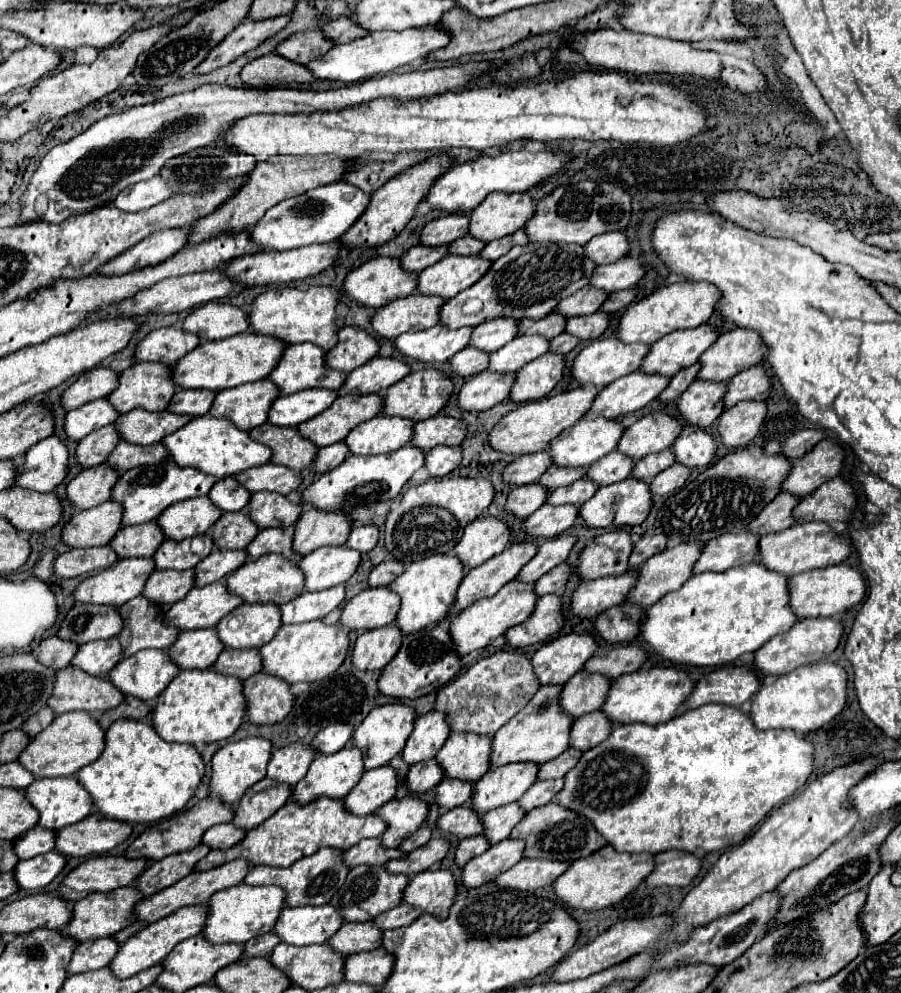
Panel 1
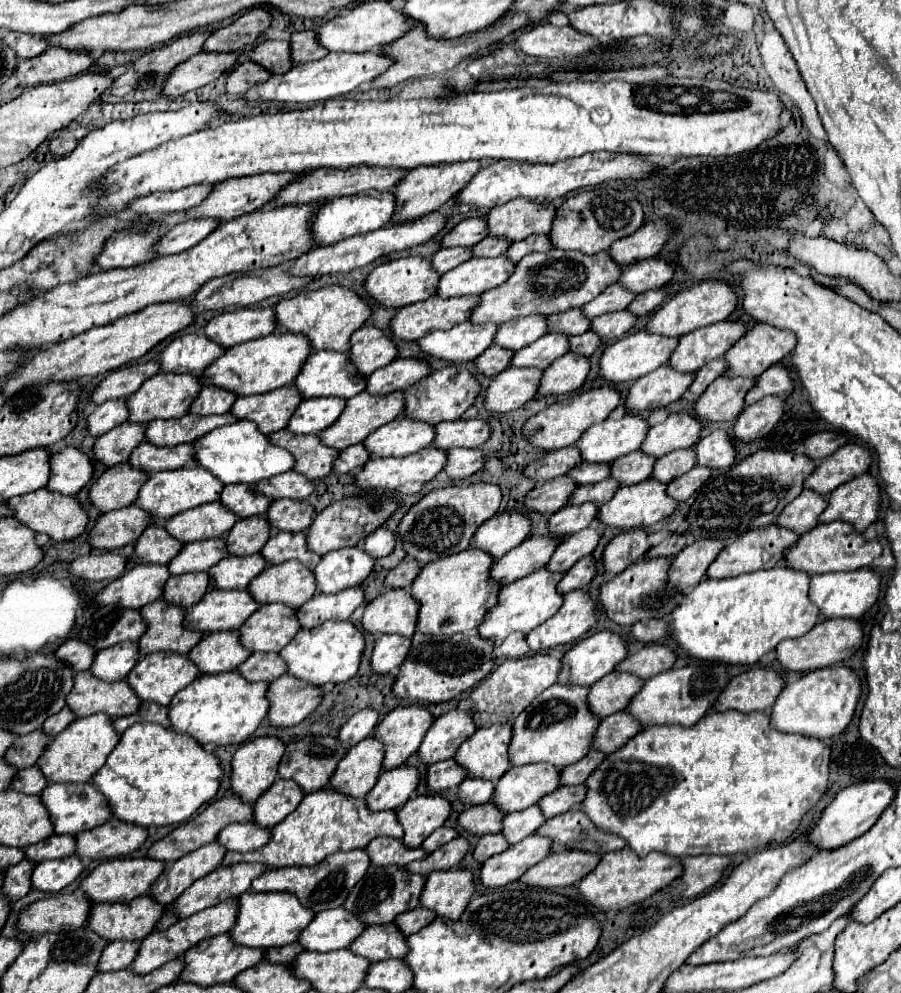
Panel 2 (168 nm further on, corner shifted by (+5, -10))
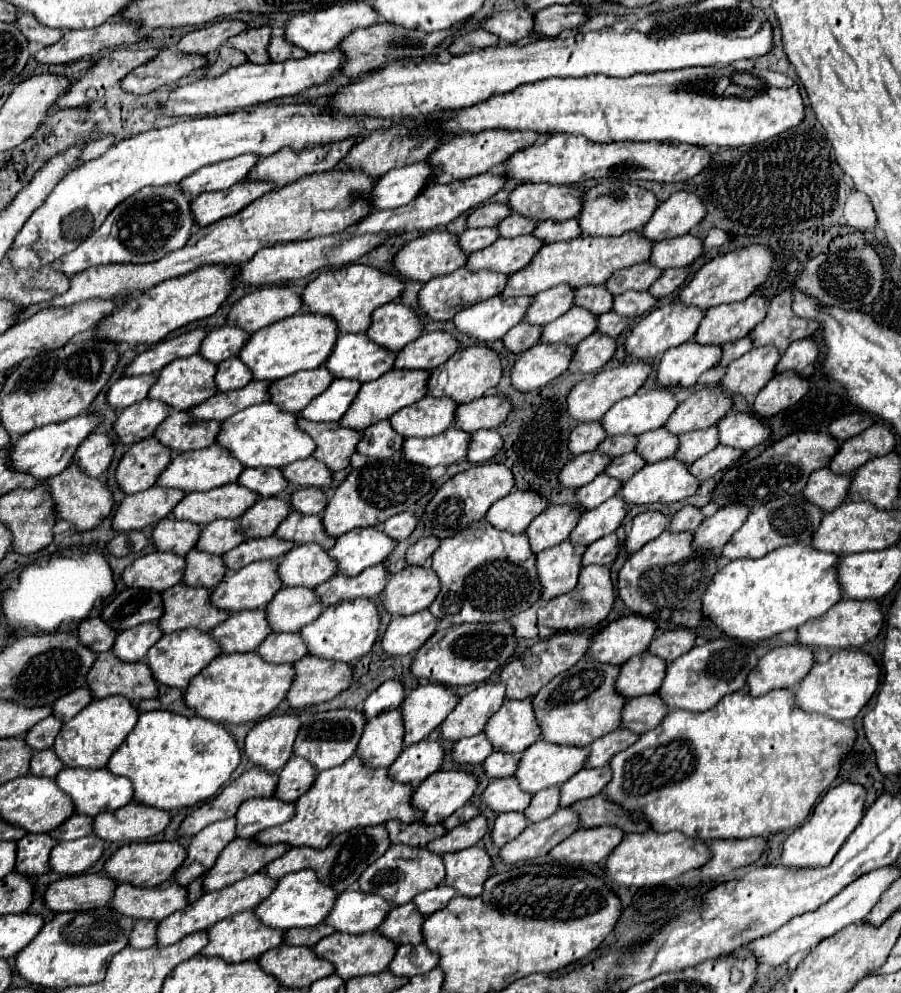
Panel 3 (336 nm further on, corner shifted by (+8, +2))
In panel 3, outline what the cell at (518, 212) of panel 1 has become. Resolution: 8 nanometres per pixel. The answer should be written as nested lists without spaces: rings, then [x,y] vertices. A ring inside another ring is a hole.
[[[522,184],[510,194],[508,206],[534,220],[570,220],[580,212],[584,192],[558,184]]]

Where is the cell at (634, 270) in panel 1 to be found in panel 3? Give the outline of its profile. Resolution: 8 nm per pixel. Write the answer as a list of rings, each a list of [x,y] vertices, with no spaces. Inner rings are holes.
[[[684,234],[678,238],[656,242],[650,262],[656,264],[660,270],[680,268],[680,266],[688,266],[696,258],[700,258],[702,250],[704,250],[704,244],[702,244],[700,236]],[[664,260],[668,260],[668,262],[664,262]]]

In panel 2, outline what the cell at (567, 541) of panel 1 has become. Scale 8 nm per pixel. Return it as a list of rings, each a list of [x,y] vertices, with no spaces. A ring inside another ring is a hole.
[[[603,526],[599,528],[585,528],[581,532],[575,532],[561,540],[557,546],[557,552],[551,556],[551,562],[547,564],[547,570],[551,572],[567,572],[579,558],[591,554],[597,546],[599,536],[603,534]]]

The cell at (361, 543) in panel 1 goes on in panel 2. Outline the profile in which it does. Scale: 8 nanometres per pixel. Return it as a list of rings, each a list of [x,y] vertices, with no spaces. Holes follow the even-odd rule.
[[[377,528],[375,532],[371,532],[365,540],[363,540],[363,552],[367,552],[371,558],[383,558],[387,556],[395,546],[395,538],[391,534],[391,530],[387,528]]]

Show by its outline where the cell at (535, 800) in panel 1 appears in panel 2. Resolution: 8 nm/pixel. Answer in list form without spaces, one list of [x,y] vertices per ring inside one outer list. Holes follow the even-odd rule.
[[[559,786],[555,792],[551,792],[551,796],[543,796],[543,800],[539,800],[539,808],[543,812],[543,816],[553,818],[557,814],[567,812],[571,806],[579,804],[585,798],[585,786]]]

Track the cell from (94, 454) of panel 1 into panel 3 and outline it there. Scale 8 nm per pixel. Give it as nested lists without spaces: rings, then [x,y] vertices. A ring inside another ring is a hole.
[[[142,400],[128,406],[116,420],[116,434],[124,444],[136,444],[152,436],[160,422],[168,416],[170,408],[158,400]]]

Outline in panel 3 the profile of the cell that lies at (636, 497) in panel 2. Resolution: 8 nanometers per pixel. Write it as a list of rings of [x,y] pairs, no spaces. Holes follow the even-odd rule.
[[[666,458],[654,464],[646,464],[636,472],[620,490],[620,496],[630,504],[654,504],[654,502],[678,502],[692,496],[700,482],[690,476],[684,462]]]

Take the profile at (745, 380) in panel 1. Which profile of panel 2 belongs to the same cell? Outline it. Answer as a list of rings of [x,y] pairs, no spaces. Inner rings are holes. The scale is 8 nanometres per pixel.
[[[775,364],[771,368],[767,368],[753,384],[751,392],[747,392],[745,396],[745,404],[755,404],[757,400],[765,398],[765,396],[779,396],[781,400],[785,400],[791,394],[791,376],[787,372],[787,368],[783,364]]]

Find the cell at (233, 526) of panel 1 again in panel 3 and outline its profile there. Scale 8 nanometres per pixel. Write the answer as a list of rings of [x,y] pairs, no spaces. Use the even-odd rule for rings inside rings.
[[[260,498],[252,508],[246,510],[246,514],[240,518],[242,530],[246,538],[258,538],[258,536],[272,536],[280,522],[290,514],[290,502],[286,498]]]

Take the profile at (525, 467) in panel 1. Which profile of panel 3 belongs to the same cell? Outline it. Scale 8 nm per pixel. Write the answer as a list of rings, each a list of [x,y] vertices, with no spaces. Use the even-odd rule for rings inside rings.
[[[582,422],[570,434],[570,450],[574,454],[592,452],[596,450],[596,444],[600,444],[604,438],[606,432],[600,422]]]

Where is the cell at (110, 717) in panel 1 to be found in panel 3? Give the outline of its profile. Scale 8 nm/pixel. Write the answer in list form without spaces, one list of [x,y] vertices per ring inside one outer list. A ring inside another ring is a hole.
[[[160,686],[160,696],[152,698],[152,700],[142,700],[138,704],[140,714],[146,710],[170,710],[176,714],[186,714],[186,716],[194,716],[194,710],[186,706],[184,702],[184,692],[180,688],[168,688],[168,686]]]

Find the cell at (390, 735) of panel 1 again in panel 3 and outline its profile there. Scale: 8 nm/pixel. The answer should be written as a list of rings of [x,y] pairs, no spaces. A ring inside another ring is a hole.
[[[426,684],[412,690],[400,708],[406,726],[404,744],[416,744],[428,738],[446,720],[458,700],[460,698],[442,684]]]

